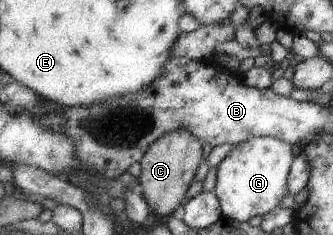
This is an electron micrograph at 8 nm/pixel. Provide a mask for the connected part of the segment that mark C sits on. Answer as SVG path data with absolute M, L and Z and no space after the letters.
M175 129L170 133L165 133L159 140L153 142L143 153L140 164L140 175L138 184L143 187L142 195L147 202L152 217L161 219L163 215L179 209L181 199L187 190L195 168L199 166L203 158L203 146L201 142L187 129Z

